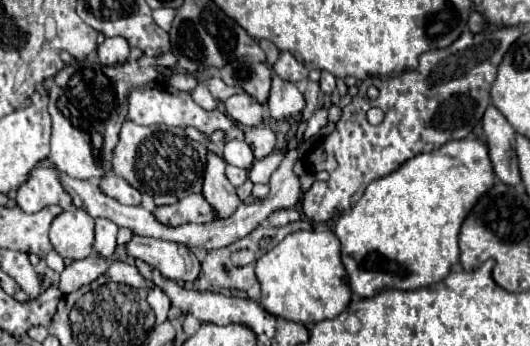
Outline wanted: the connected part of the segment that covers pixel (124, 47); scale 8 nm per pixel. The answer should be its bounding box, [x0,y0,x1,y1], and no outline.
[97,36,129,66]

